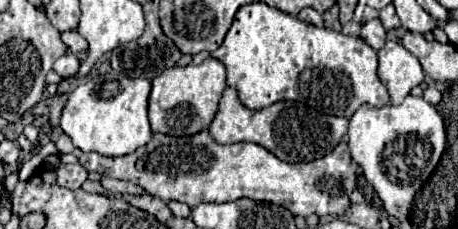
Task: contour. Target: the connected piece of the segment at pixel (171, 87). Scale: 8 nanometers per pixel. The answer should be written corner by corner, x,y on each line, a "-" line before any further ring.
207,58
199,66
195,64
173,66
161,72
151,82
151,94
149,94
151,130
171,136
191,136
209,128
213,116
217,114
217,106
225,88
227,88
225,66
215,58

